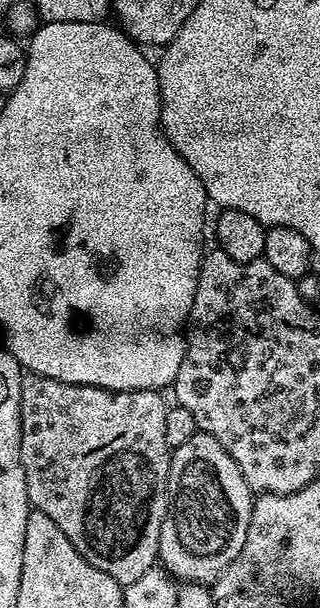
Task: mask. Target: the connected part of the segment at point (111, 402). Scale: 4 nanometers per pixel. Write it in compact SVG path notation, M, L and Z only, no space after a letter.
M26 373L22 378L22 390L20 391L20 423L22 434L20 435L20 459L24 467L24 479L28 487L28 499L31 506L37 512L48 515L64 535L68 535L68 543L92 563L100 571L112 575L121 585L136 583L144 571L155 568L158 561L158 544L160 543L160 527L166 518L166 480L170 470L170 455L172 446L164 439L164 415L168 408L168 401L162 398L163 394L156 389L132 389L130 391L112 391L100 387L88 387L87 385L73 385L72 383L60 383L56 379L48 379L44 375Z

